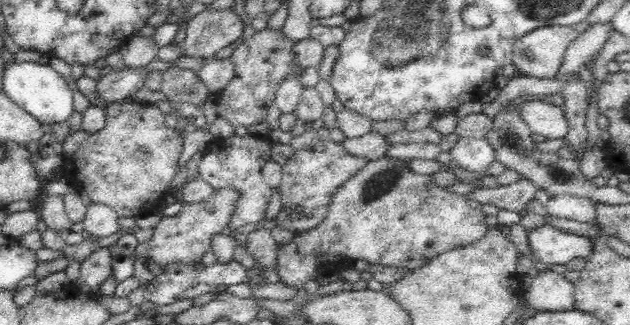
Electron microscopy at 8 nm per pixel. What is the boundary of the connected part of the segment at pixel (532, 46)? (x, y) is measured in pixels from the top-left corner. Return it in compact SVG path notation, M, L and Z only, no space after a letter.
M550 25L519 37L513 49L513 64L518 74L552 80L578 34L573 26Z

